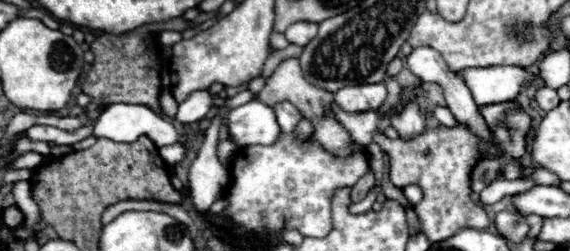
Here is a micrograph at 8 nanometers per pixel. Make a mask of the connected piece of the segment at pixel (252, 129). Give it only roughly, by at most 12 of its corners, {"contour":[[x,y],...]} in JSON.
{"contour":[[258,99],[224,121],[238,147],[272,145],[280,127]]}

